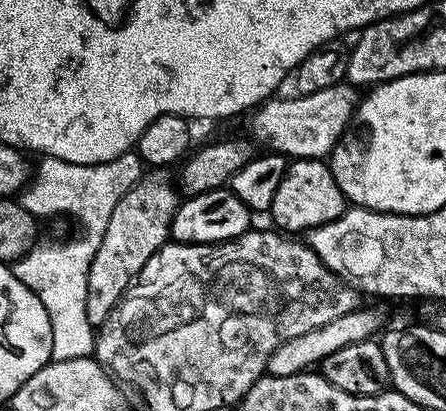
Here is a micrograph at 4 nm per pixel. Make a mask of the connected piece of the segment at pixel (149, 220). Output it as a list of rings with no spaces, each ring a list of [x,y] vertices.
[[[153,168],[148,171],[137,183],[115,204],[115,212],[111,212],[111,220],[107,220],[107,232],[103,232],[103,240],[95,252],[95,260],[91,260],[91,272],[87,276],[87,320],[94,328],[100,328],[111,316],[111,312],[121,302],[126,288],[137,278],[137,273],[155,256],[160,246],[170,241],[171,220],[175,216],[181,200],[174,179],[165,168]]]

